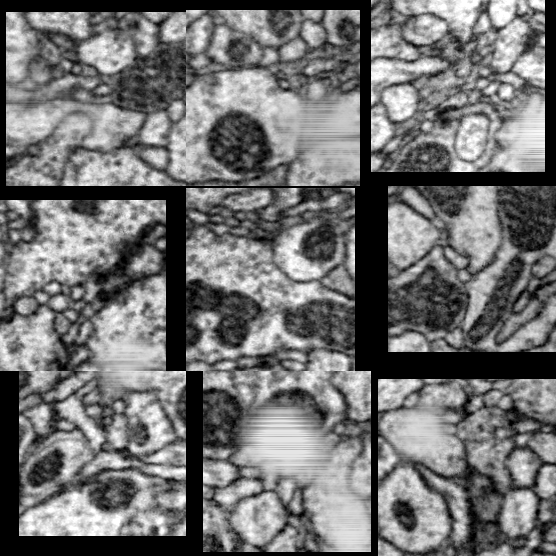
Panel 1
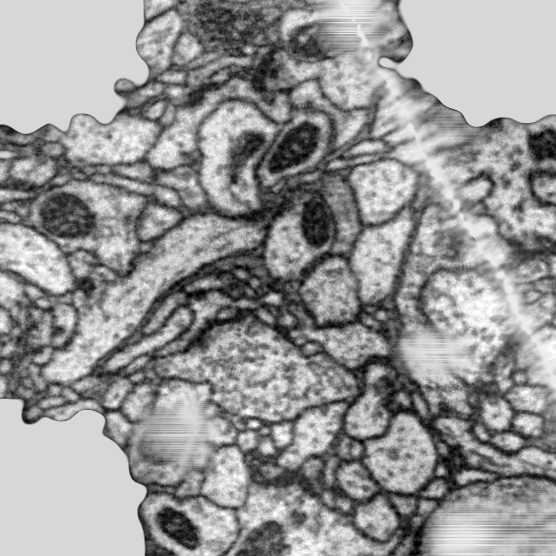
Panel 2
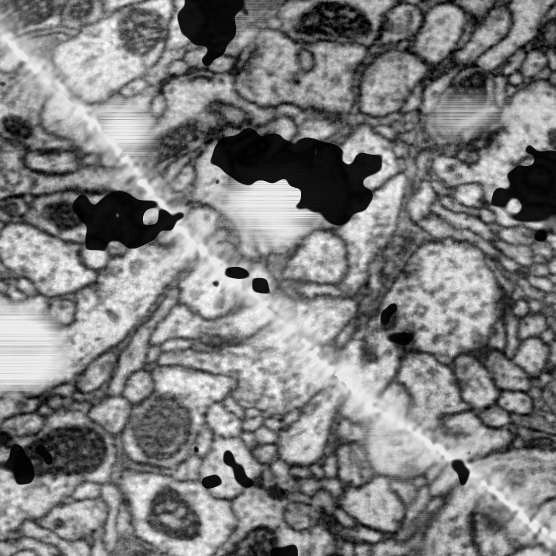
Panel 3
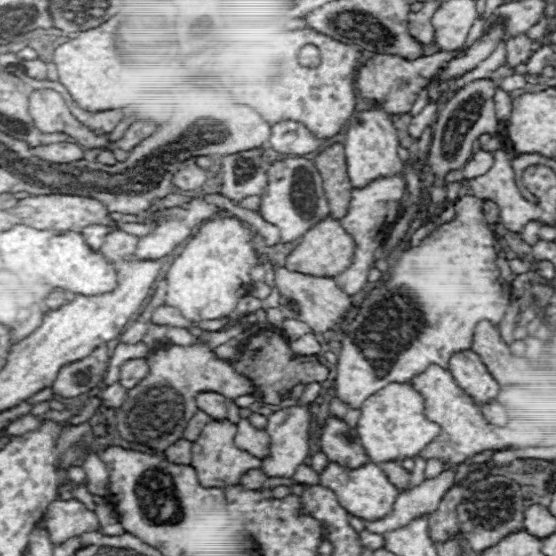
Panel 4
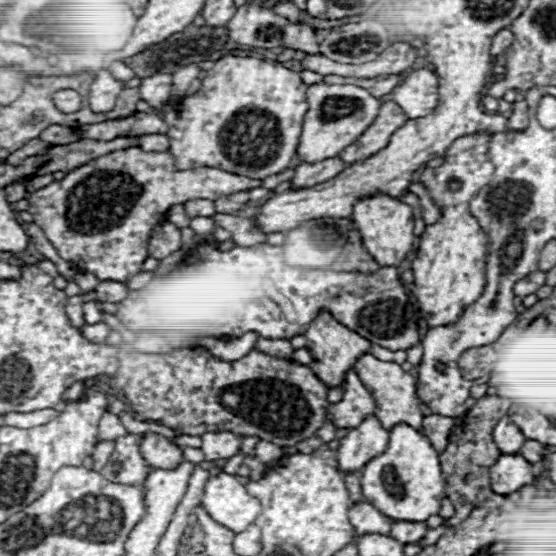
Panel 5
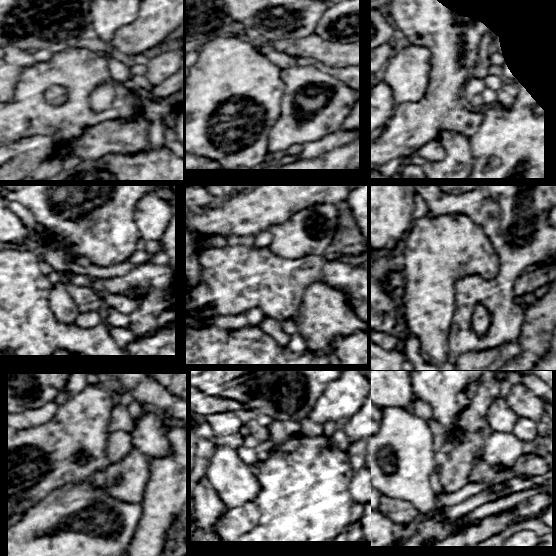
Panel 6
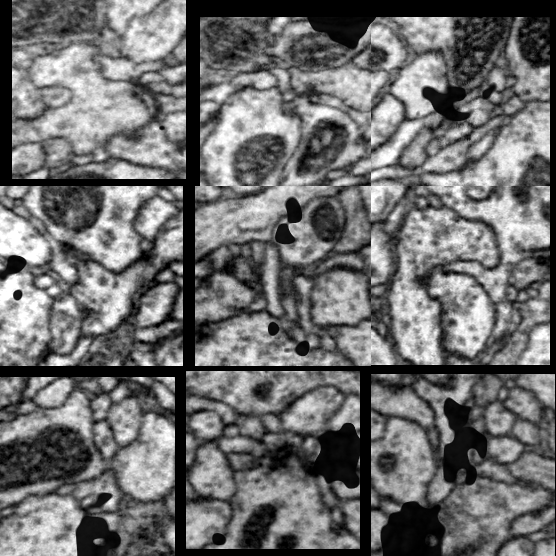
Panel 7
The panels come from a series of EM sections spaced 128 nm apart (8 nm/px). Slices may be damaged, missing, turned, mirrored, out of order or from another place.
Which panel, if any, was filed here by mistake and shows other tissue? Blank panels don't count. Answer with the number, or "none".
none

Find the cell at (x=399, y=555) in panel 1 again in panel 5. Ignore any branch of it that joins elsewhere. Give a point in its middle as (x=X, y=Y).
(x=364, y=518)

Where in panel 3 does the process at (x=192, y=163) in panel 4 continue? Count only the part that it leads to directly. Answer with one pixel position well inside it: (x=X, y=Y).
(x=185, y=179)

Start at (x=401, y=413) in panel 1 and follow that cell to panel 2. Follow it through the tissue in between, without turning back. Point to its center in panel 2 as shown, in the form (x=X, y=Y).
(x=355, y=345)

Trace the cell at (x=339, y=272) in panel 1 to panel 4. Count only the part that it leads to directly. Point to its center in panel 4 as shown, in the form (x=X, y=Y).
(x=331, y=163)

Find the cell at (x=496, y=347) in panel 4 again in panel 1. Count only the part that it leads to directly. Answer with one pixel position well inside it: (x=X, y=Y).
(x=552, y=449)

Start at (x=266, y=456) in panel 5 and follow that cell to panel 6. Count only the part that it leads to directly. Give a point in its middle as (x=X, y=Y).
(x=14, y=335)

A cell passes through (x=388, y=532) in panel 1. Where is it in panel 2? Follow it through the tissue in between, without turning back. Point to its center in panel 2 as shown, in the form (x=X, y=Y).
(x=403, y=461)

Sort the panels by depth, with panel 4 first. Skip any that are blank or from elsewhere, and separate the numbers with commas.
4, 3, 2, 7, 6, 5, 1

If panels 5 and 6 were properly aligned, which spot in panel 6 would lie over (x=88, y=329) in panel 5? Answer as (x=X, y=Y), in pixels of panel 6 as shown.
(x=77, y=313)

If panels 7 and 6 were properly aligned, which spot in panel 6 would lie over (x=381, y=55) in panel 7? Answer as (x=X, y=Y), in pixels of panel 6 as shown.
(x=375, y=31)

